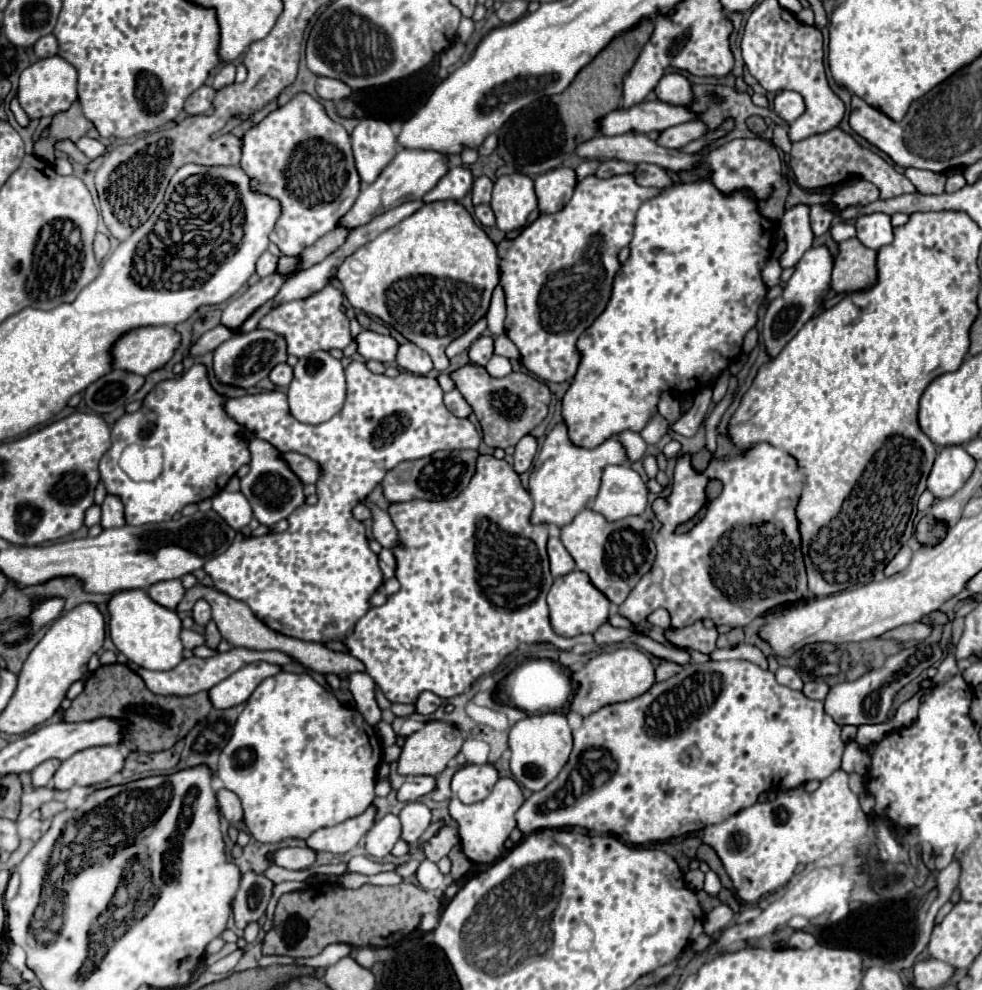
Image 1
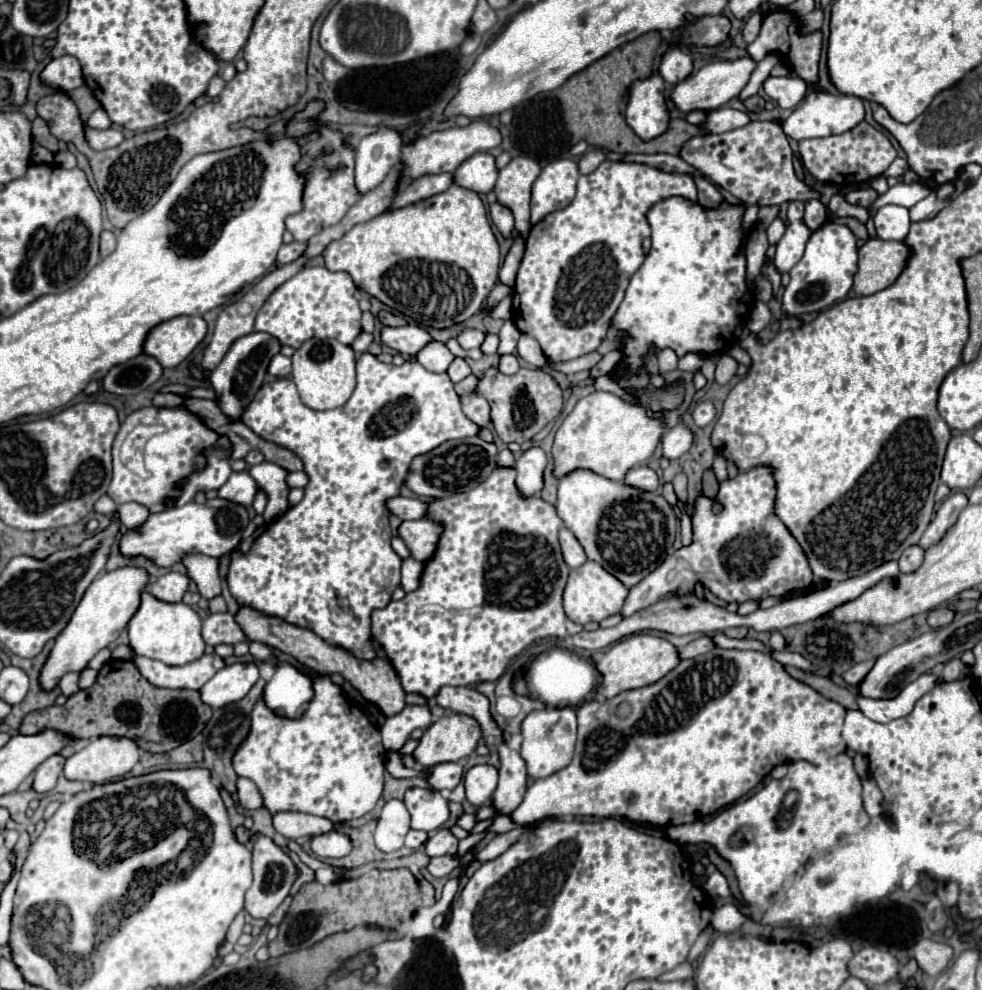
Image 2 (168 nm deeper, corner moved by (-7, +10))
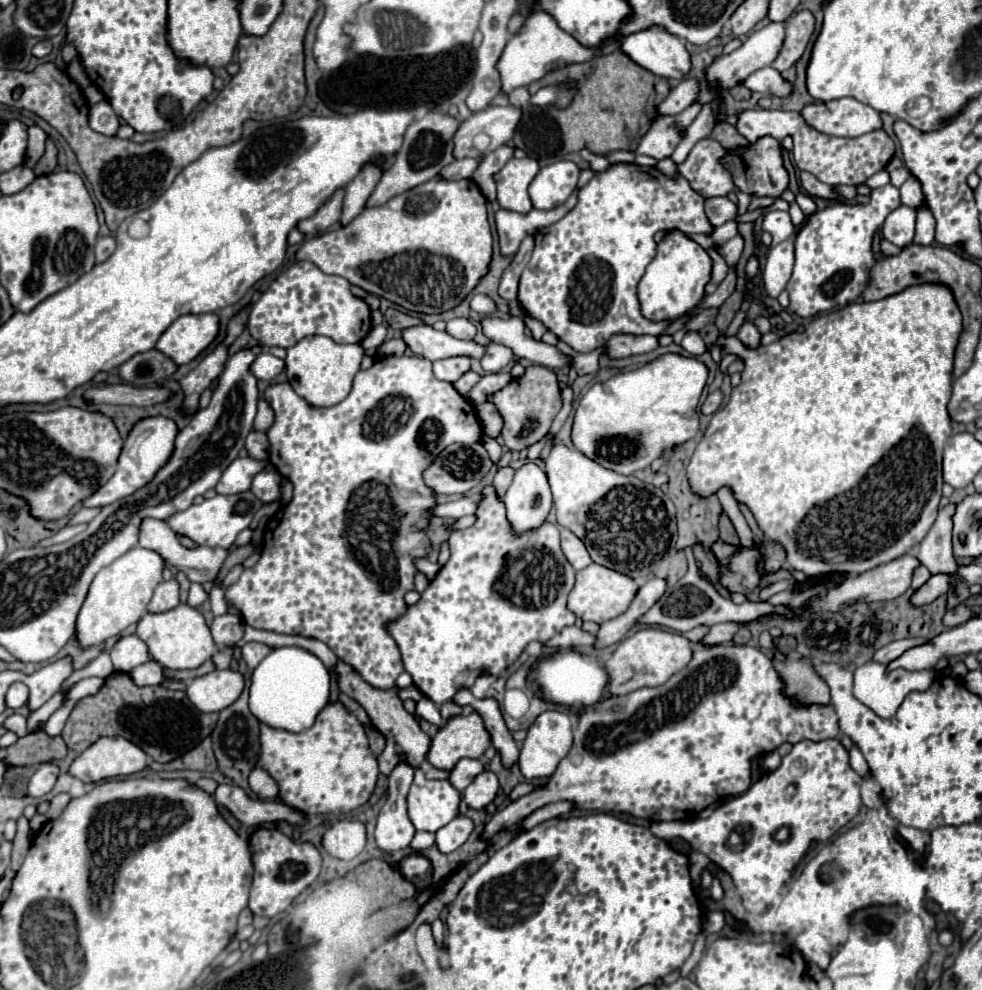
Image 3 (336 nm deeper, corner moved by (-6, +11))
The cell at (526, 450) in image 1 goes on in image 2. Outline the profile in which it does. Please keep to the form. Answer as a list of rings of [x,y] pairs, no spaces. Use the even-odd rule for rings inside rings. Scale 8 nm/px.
[[[530,447],[526,449],[518,459],[516,459],[516,485],[522,491],[522,495],[538,495],[542,489],[542,473],[546,467],[546,455],[540,447]]]

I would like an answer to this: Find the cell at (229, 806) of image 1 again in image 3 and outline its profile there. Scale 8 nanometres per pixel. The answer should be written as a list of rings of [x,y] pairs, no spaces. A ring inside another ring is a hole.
[[[255,768],[253,772],[251,772],[251,776],[249,776],[249,786],[251,786],[251,790],[259,796],[259,798],[263,798],[263,800],[273,800],[273,798],[277,798],[277,794],[279,794],[279,786],[277,786],[277,782],[271,778],[271,774],[267,772],[267,770],[263,770],[263,768]]]

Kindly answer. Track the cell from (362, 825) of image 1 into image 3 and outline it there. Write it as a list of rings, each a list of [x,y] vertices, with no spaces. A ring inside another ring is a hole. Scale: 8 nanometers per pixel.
[[[219,784],[213,792],[213,798],[217,804],[223,804],[239,822],[247,826],[291,820],[291,816],[293,824],[305,822],[305,816],[301,812],[295,812],[289,806],[283,806],[275,800],[249,798],[249,794],[235,784]]]

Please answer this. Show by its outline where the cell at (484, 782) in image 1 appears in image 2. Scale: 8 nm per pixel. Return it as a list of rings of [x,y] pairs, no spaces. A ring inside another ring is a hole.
[[[474,765],[464,773],[466,799],[476,807],[492,799],[496,785],[498,785],[498,769],[492,765]]]

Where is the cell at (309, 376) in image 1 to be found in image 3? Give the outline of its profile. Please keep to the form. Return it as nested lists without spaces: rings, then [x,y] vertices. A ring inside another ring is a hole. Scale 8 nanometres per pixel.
[[[305,336],[287,350],[287,380],[293,390],[313,406],[335,406],[347,398],[363,356],[365,348],[361,344],[337,344],[327,336]]]

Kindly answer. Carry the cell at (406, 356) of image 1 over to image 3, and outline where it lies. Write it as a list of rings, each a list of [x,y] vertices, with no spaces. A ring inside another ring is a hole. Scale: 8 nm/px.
[[[457,356],[457,358],[445,358],[445,360],[437,360],[433,362],[433,372],[439,380],[445,380],[445,382],[455,382],[457,378],[461,378],[467,370],[469,370],[469,358],[463,358],[463,356]]]

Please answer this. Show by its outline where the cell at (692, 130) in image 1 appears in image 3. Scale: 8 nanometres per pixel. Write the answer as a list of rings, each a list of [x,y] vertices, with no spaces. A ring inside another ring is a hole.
[[[745,110],[739,114],[737,130],[753,144],[757,138],[771,136],[775,140],[783,140],[785,136],[793,138],[793,160],[799,170],[811,172],[817,180],[825,184],[863,184],[869,176],[883,170],[887,162],[895,154],[895,144],[883,130],[875,130],[863,134],[859,138],[837,138],[823,134],[809,126],[799,112],[783,112],[783,110]]]

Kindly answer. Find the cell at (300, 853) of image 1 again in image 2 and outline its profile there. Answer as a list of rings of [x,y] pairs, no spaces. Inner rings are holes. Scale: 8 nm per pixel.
[[[332,831],[332,833],[324,833],[324,835],[318,835],[318,837],[312,837],[310,841],[312,845],[312,853],[322,857],[322,859],[328,859],[328,857],[344,857],[350,853],[352,845],[350,845],[350,839],[338,831]]]

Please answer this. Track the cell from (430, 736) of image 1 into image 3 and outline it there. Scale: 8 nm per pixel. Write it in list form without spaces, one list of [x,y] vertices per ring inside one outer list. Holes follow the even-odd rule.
[[[477,712],[453,716],[433,736],[429,762],[441,770],[453,770],[461,758],[481,758],[491,744],[491,734],[485,730]]]

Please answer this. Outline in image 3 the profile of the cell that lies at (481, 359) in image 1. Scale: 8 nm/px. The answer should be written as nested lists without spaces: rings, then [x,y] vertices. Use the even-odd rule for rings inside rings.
[[[453,318],[447,322],[447,334],[459,338],[459,340],[473,340],[475,338],[475,324],[469,318]]]

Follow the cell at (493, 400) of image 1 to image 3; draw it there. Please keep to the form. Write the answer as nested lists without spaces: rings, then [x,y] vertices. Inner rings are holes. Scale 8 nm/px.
[[[529,366],[527,372],[493,394],[493,404],[505,420],[501,438],[507,448],[525,450],[549,434],[551,422],[561,410],[561,390],[555,374],[543,366]]]

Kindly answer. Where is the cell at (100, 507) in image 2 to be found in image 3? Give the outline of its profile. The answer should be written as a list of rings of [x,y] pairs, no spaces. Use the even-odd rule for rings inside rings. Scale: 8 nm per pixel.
[[[81,508],[81,510],[77,510],[75,514],[73,514],[73,518],[67,522],[67,524],[71,524],[71,526],[75,526],[75,524],[87,524],[87,522],[91,522],[95,516],[99,514],[99,510],[97,508]]]

